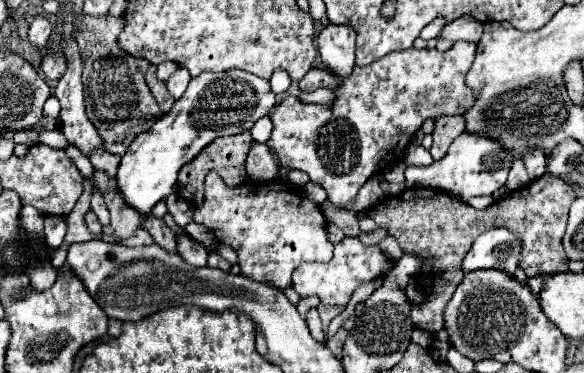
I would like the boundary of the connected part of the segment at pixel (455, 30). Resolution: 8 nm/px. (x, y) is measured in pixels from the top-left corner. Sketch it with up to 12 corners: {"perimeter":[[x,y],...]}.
{"perimeter":[[472,16],[446,24],[440,36],[427,42],[434,49],[438,40],[478,42],[482,24]]}

